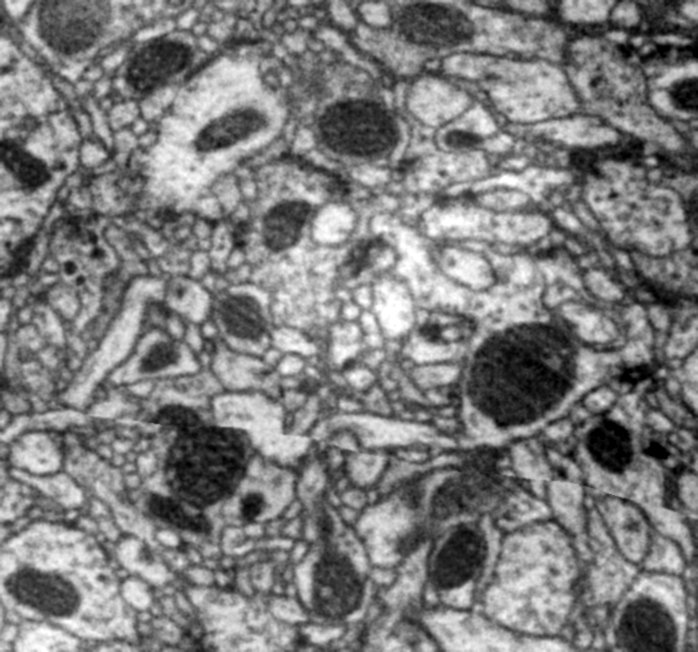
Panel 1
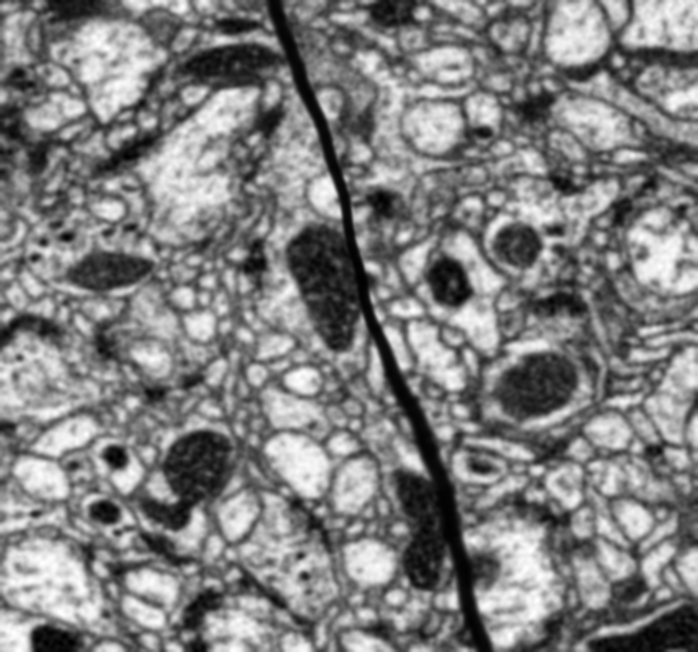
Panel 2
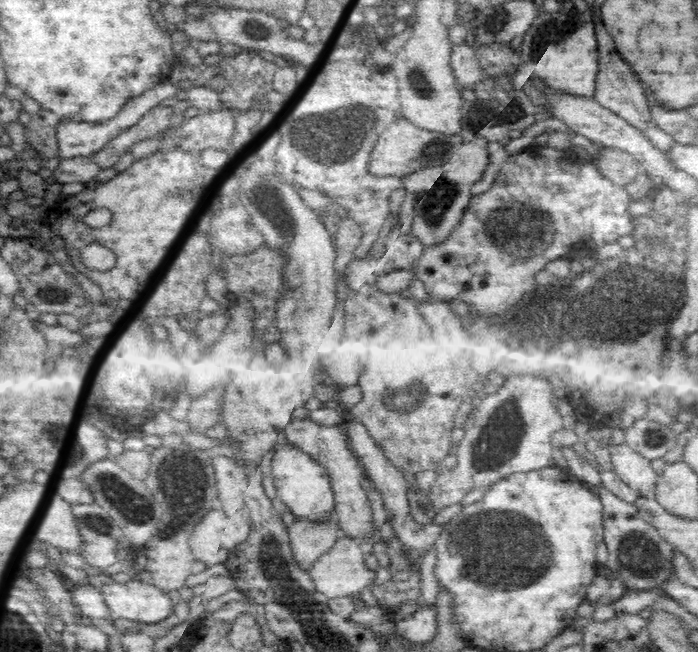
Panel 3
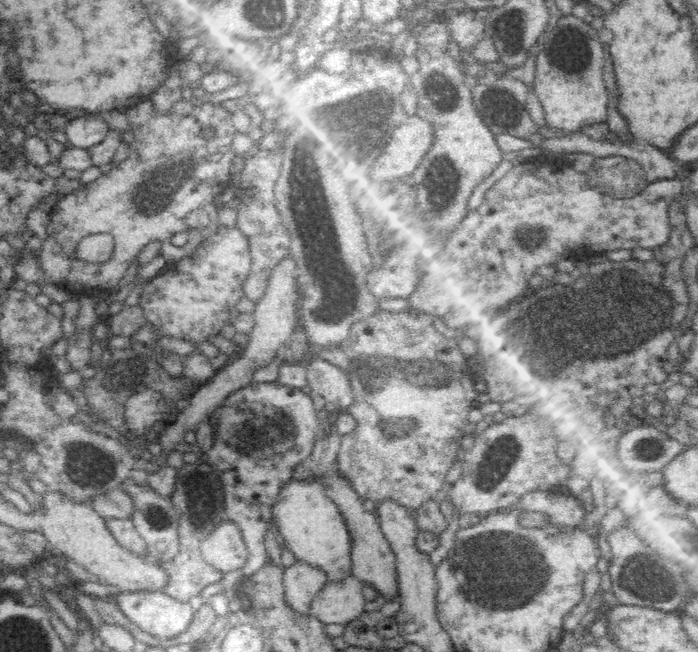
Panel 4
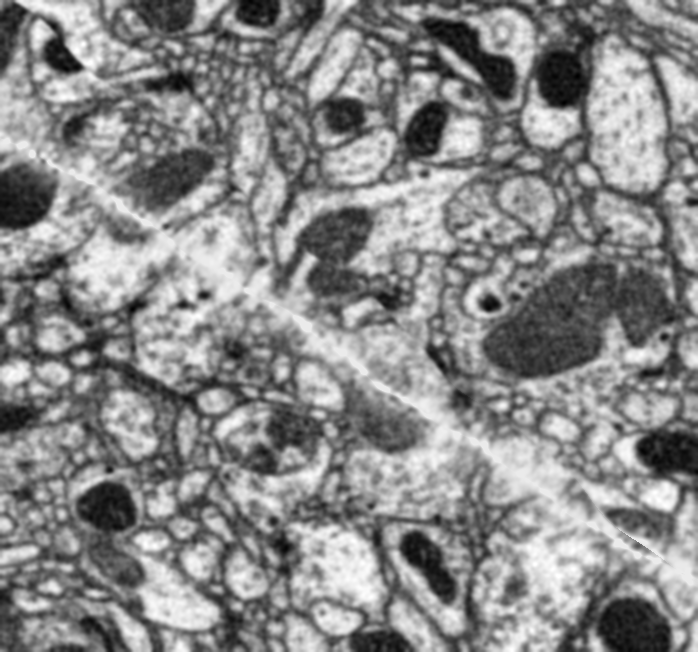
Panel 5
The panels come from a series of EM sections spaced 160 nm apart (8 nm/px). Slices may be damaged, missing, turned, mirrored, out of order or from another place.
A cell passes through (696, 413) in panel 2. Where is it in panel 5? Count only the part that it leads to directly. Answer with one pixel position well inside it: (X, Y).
(663, 496)

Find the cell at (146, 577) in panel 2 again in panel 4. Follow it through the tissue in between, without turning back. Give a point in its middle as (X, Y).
(162, 617)

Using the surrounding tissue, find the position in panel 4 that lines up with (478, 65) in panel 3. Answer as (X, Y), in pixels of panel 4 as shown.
(492, 53)

